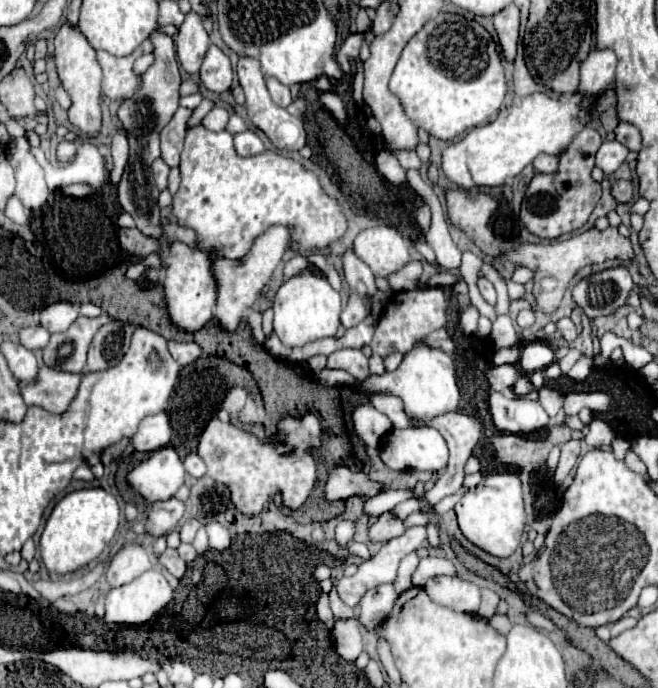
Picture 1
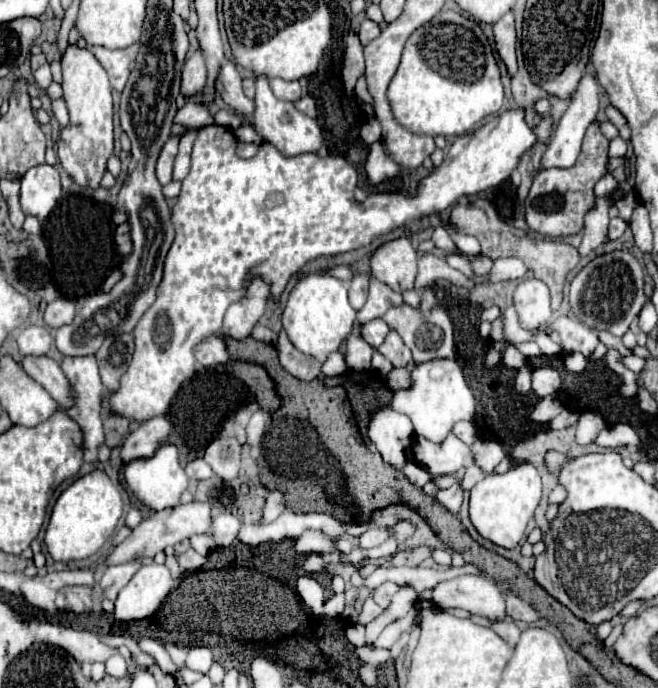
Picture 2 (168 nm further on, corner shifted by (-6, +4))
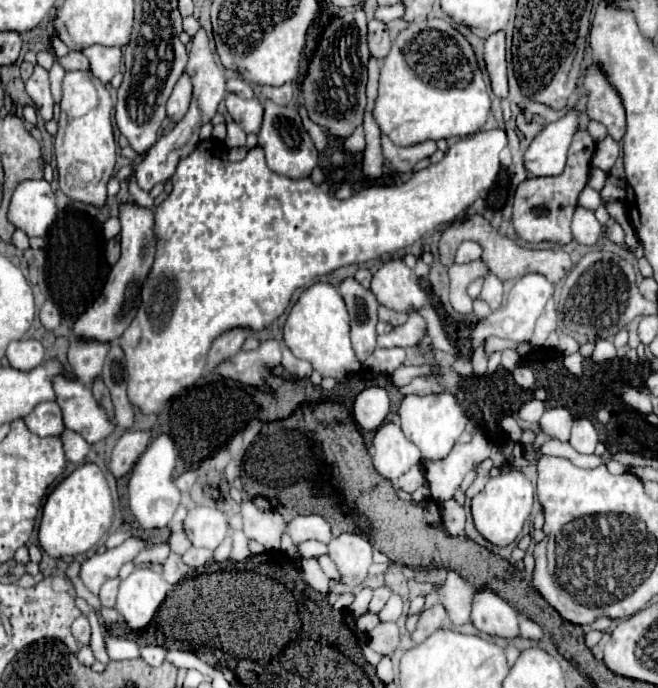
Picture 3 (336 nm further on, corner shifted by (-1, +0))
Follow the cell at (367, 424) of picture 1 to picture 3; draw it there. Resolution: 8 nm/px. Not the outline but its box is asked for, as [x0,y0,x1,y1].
[374,422,422,482]

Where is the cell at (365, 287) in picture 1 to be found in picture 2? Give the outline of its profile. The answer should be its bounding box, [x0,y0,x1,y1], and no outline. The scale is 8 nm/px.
[357,278,403,322]

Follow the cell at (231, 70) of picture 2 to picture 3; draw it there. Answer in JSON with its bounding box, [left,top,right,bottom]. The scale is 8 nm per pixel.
[226,92,262,132]

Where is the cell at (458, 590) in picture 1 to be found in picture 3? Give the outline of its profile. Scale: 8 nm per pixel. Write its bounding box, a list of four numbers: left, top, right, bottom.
[470,590,520,638]

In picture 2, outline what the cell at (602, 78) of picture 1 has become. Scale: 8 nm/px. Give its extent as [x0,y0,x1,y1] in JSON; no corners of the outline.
[541,74,603,168]

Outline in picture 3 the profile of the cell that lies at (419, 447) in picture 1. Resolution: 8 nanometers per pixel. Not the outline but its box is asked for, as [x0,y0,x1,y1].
[424,438,490,502]

